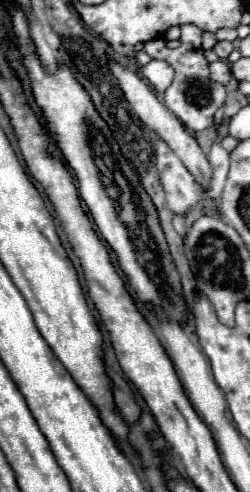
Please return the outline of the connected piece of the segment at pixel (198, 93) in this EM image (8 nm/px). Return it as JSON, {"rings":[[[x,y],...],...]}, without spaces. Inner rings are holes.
{"rings":[[[182,25],[182,37],[180,37],[180,47],[178,49],[168,49],[164,39],[154,39],[144,43],[144,51],[152,59],[168,61],[174,67],[174,81],[172,85],[164,91],[164,105],[170,109],[184,127],[190,131],[204,131],[214,123],[214,113],[216,109],[224,103],[226,99],[226,89],[220,83],[210,81],[208,73],[208,59],[204,57],[202,49],[202,31],[196,25]]]}

